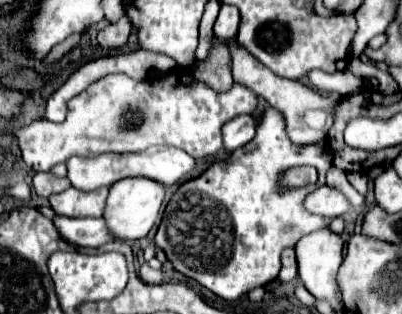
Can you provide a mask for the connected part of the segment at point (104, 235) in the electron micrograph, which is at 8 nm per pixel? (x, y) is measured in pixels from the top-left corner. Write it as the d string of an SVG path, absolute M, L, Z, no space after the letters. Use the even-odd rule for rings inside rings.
M55 215L53 223L57 225L55 229L59 229L59 235L77 247L101 247L113 239L103 219L71 219Z

